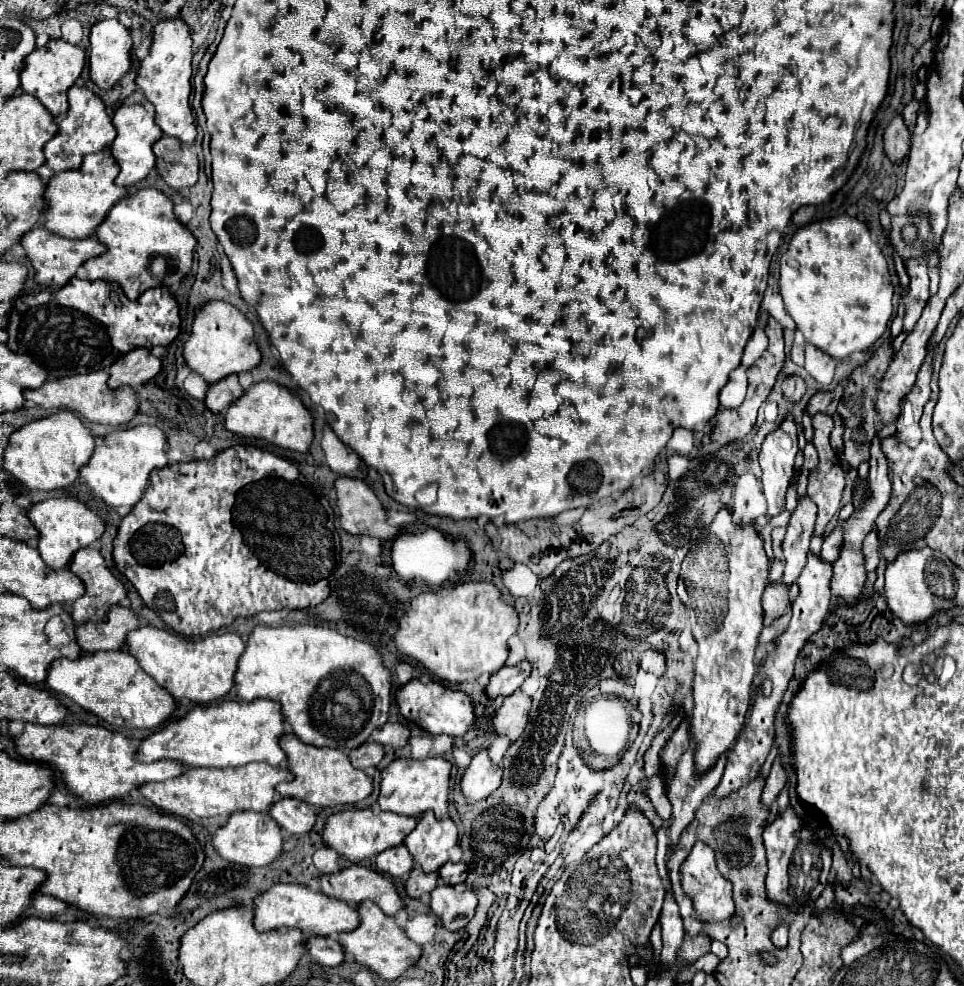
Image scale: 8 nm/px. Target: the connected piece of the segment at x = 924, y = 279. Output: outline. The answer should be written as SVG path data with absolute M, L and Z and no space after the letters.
M908 261L906 263L906 273L910 275L910 289L904 293L906 299L906 317L904 317L904 329L912 331L914 323L918 321L926 301L928 301L928 269L926 261Z

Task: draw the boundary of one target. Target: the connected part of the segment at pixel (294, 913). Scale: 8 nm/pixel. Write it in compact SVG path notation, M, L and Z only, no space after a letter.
M278 883L254 899L254 927L260 931L270 931L278 927L302 929L306 935L326 935L334 937L342 931L358 927L358 911L346 901L326 897L320 891L312 891L306 885Z

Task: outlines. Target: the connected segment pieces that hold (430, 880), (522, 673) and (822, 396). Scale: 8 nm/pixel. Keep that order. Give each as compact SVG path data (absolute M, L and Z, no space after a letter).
M418 865L412 867L408 879L404 881L404 889L406 895L412 899L422 899L426 897L434 887L438 885L438 873L424 873L422 869L418 869Z
M522 661L520 665L514 665L514 667L502 667L498 673L494 673L490 677L490 683L486 685L488 699L512 695L524 683L524 679L528 675L530 675L530 663L528 661Z
M838 383L838 387L834 391L818 391L810 401L808 401L808 413L810 415L816 415L816 413L828 413L828 415L834 415L836 413L836 405L840 401L844 393L844 387L842 383Z

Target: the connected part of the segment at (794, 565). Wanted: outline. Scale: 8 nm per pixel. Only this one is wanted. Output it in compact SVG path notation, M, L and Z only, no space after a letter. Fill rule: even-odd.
M804 495L798 501L794 513L790 515L790 523L786 527L786 539L782 543L784 559L786 559L786 569L784 569L782 581L786 585L792 585L798 579L802 565L806 565L806 553L810 549L816 513L818 513L818 507L814 505L814 501L808 495Z

